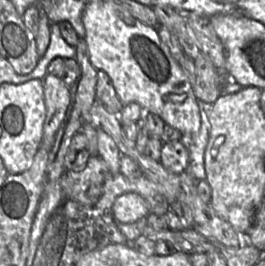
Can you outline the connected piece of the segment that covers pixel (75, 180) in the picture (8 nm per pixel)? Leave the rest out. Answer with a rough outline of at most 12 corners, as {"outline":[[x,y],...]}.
{"outline":[[99,155],[81,171],[65,171],[65,195],[88,207],[110,173]]}

